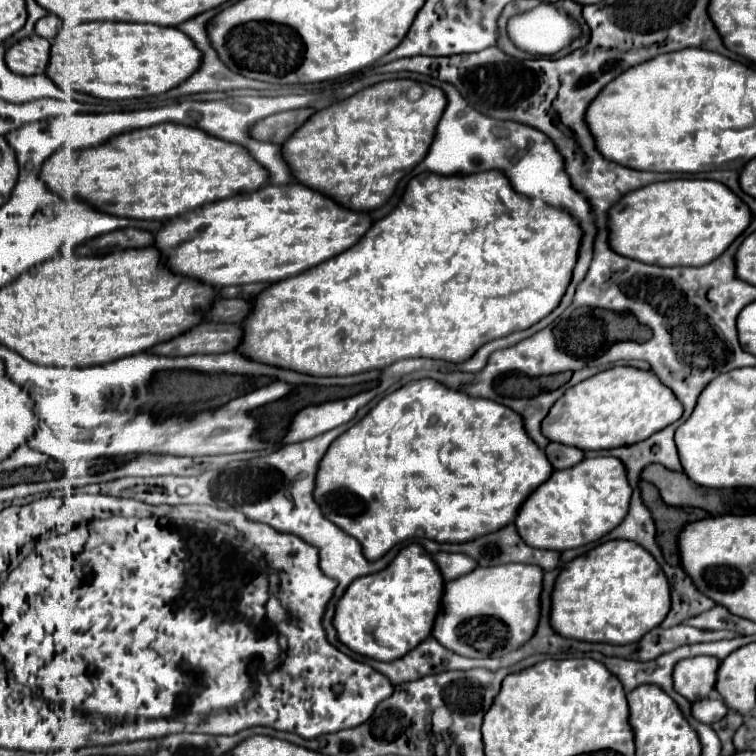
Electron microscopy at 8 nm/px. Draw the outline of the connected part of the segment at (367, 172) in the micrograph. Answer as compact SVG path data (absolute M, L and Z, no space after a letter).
M394 79L382 81L372 87L358 91L356 95L330 105L328 109L316 111L304 125L284 143L282 153L288 165L292 167L296 179L312 189L330 193L334 201L354 211L372 211L382 207L396 191L400 179L408 175L428 153L432 139L436 135L436 125L446 109L446 93L434 85L420 83L424 93L420 99L410 101L406 97L408 89L414 85L412 79Z

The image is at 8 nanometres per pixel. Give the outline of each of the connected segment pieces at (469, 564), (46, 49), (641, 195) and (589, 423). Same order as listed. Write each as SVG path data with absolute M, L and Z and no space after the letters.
M436 553L434 561L438 563L442 577L446 581L458 579L458 577L474 571L474 567L478 567L478 563L472 557L466 557L462 553Z
M38 35L18 41L6 51L6 65L18 75L38 75L50 61L50 43Z
M674 179L654 185L646 185L632 193L626 193L610 209L610 245L624 257L638 259L642 263L654 263L662 267L702 267L720 257L752 223L752 213L746 203L740 201L726 185L708 179Z
M612 367L570 387L542 421L542 435L550 441L578 447L582 451L614 449L644 441L656 431L682 417L684 409L670 387L662 385L652 371L634 367Z

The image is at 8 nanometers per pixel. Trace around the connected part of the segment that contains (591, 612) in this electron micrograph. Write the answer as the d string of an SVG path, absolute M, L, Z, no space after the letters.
M606 541L566 563L552 593L550 625L562 637L630 645L658 627L670 611L670 585L642 545Z

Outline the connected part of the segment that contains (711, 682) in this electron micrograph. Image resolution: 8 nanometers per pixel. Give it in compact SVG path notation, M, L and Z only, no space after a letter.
M692 657L682 659L674 669L674 689L688 701L706 699L716 685L720 661L716 657Z

